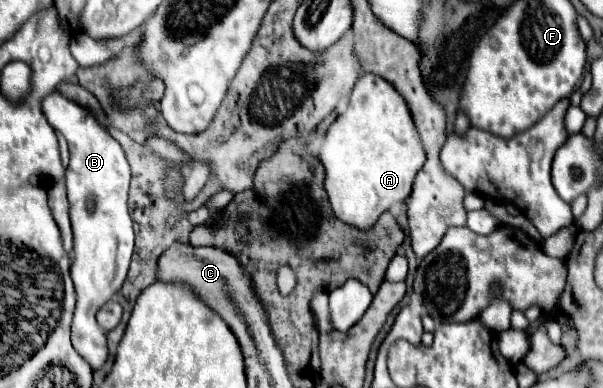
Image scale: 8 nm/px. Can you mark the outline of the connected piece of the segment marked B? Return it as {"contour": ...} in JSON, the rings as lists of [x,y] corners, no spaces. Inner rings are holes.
{"contour":[[[52,92],[42,102],[42,110],[50,126],[66,138],[70,150],[70,164],[66,168],[70,222],[74,232],[74,262],[70,272],[78,294],[72,322],[72,346],[92,370],[98,370],[108,358],[108,346],[104,332],[96,324],[96,312],[120,290],[134,250],[134,228],[128,212],[130,166],[120,144],[88,110],[58,92]]]}

